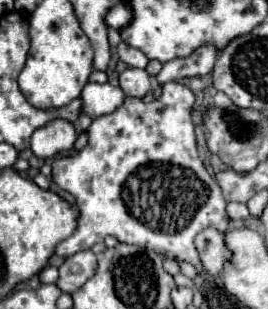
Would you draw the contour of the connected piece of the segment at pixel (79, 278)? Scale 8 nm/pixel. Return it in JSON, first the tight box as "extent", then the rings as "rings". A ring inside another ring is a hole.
{"extent":[57,249,97,293],"rings":[[[91,249],[71,255],[59,267],[57,287],[63,293],[75,293],[87,279],[95,275],[95,271],[97,271],[97,257]]]}

